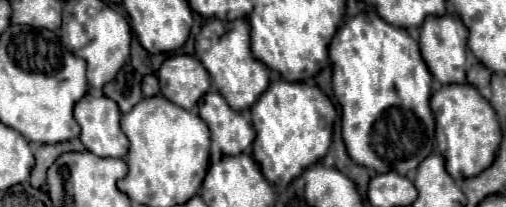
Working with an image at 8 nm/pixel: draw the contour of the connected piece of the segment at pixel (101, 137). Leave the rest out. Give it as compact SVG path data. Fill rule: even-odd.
M86 94L74 108L74 118L82 128L80 140L86 150L100 158L124 158L128 138L120 130L120 116L114 100Z

